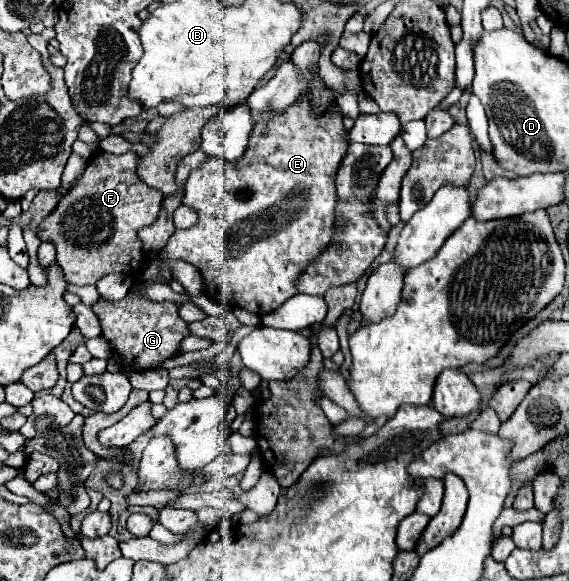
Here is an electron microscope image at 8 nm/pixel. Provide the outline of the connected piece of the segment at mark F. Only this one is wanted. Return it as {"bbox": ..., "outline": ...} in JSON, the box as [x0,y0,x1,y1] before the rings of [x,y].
{"bbox":[39,152,163,284],"outline":[[[97,152],[89,160],[79,184],[43,220],[39,238],[55,242],[57,262],[69,284],[95,284],[101,276],[111,272],[139,278],[139,272],[145,266],[139,230],[157,222],[163,194],[159,190],[149,190],[137,176],[137,160],[139,154],[135,152],[123,156]]]}

